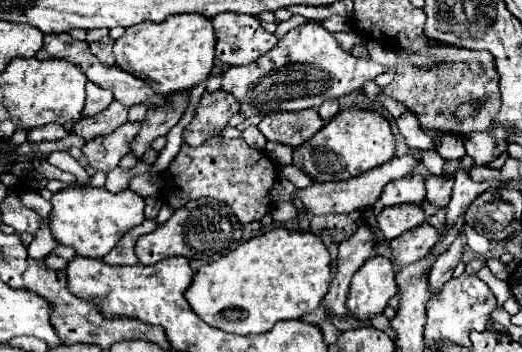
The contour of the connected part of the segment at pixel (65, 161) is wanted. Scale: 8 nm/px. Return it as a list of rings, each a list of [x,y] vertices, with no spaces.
[[[51,153],[49,155],[49,163],[59,167],[59,169],[63,169],[63,171],[67,171],[67,173],[73,173],[81,185],[89,183],[89,179],[91,179],[89,173],[69,153]]]

